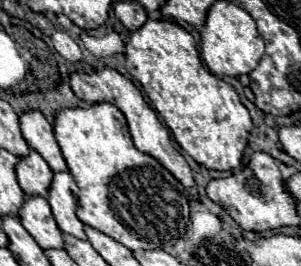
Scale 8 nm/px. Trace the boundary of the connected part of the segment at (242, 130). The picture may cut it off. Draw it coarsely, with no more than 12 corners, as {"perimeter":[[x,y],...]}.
{"perimeter":[[148,19],[126,69],[196,163],[242,163],[252,121],[194,37]]}

